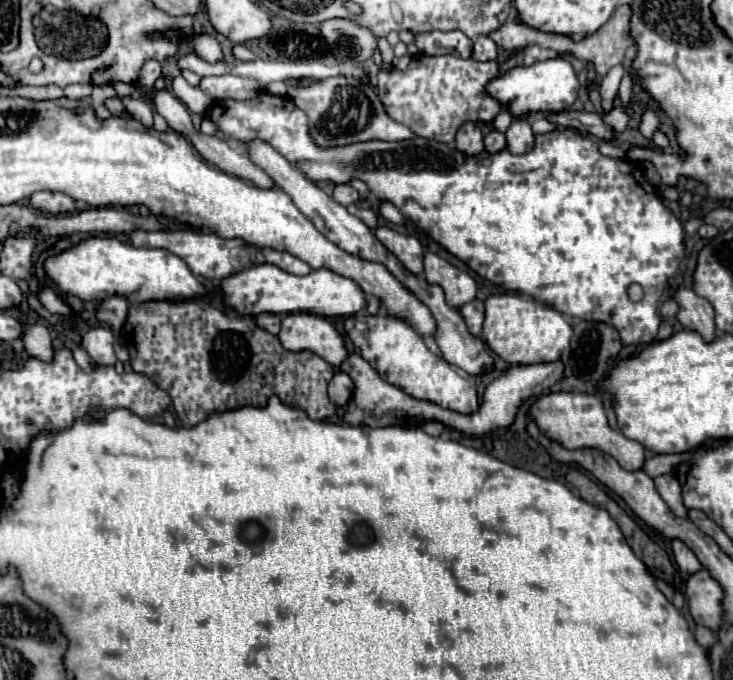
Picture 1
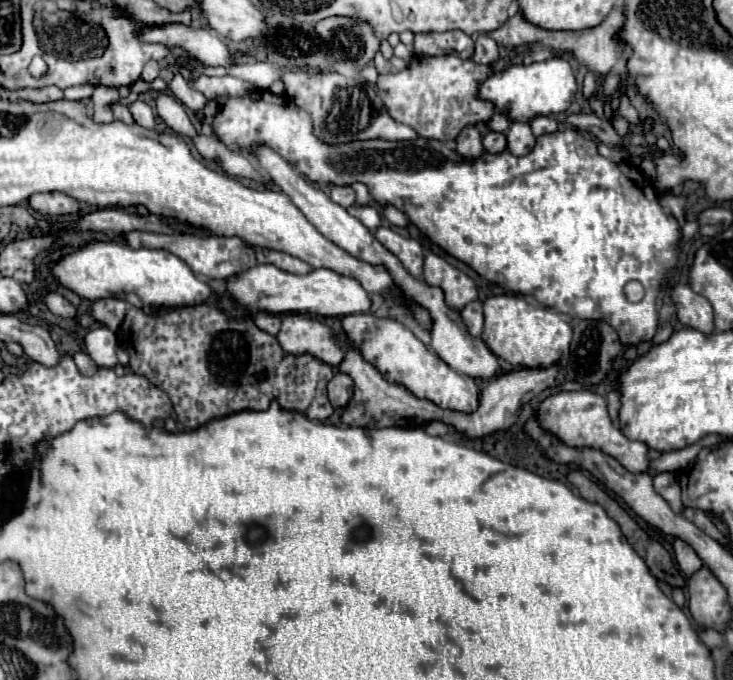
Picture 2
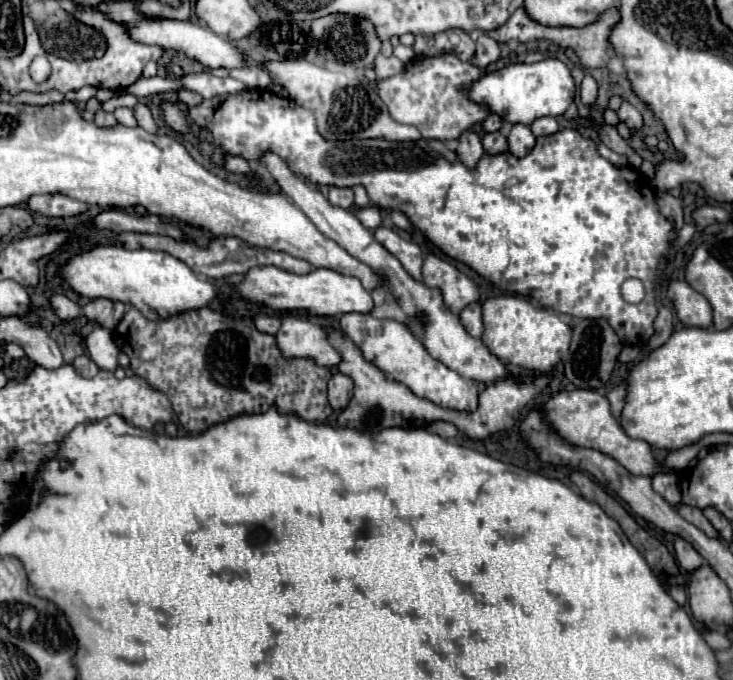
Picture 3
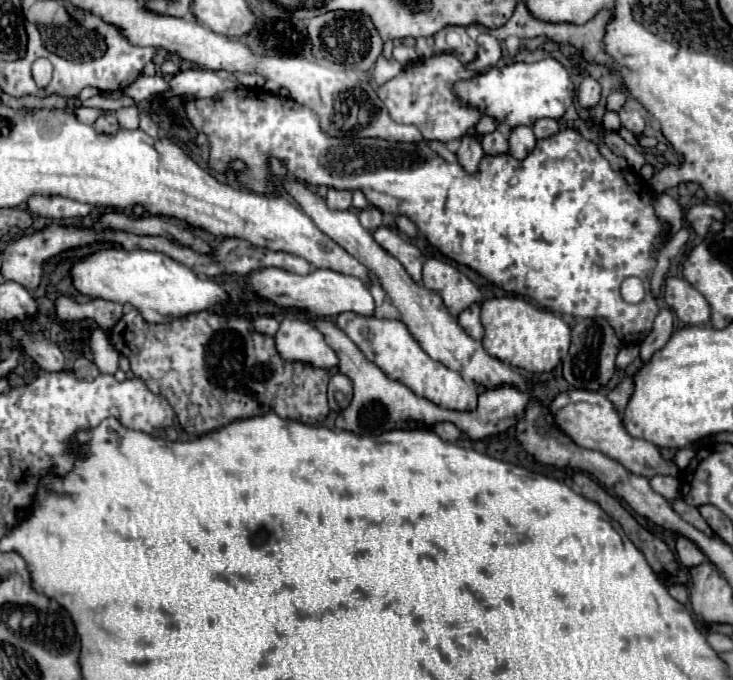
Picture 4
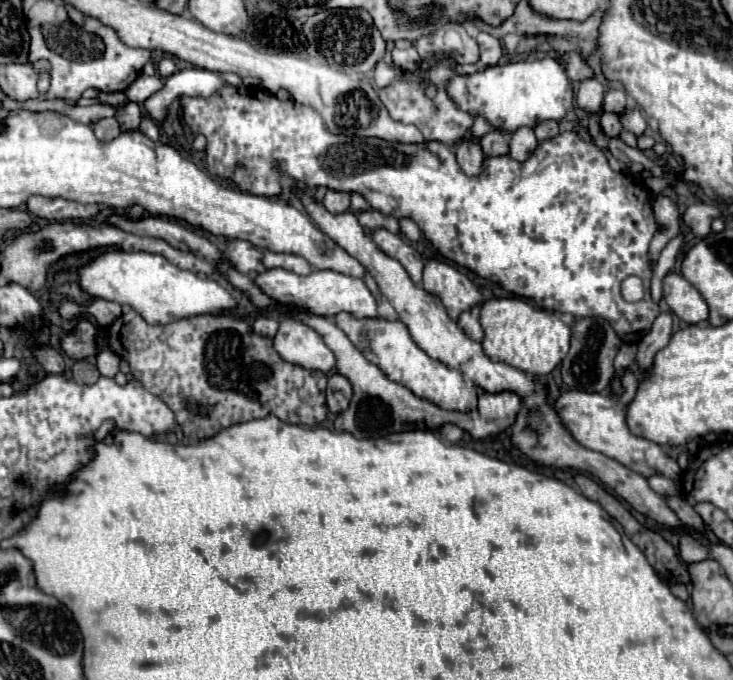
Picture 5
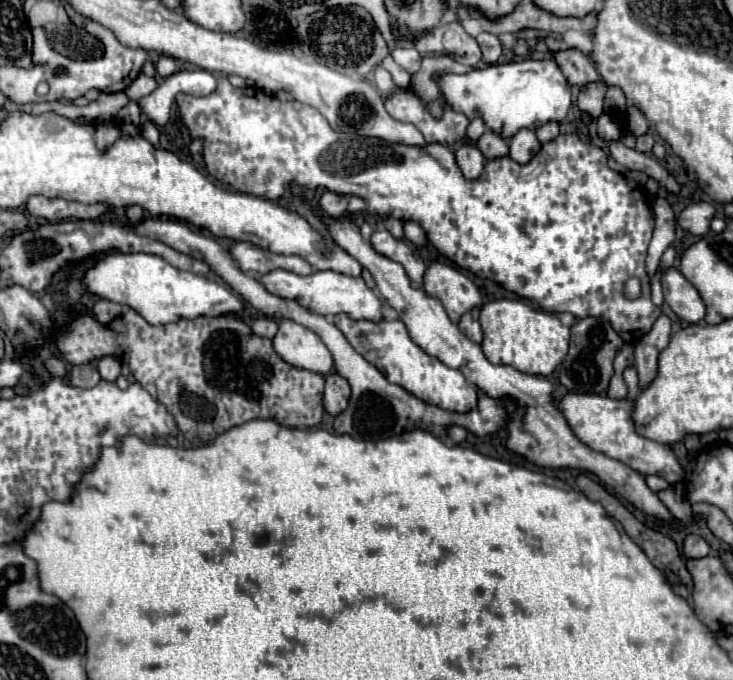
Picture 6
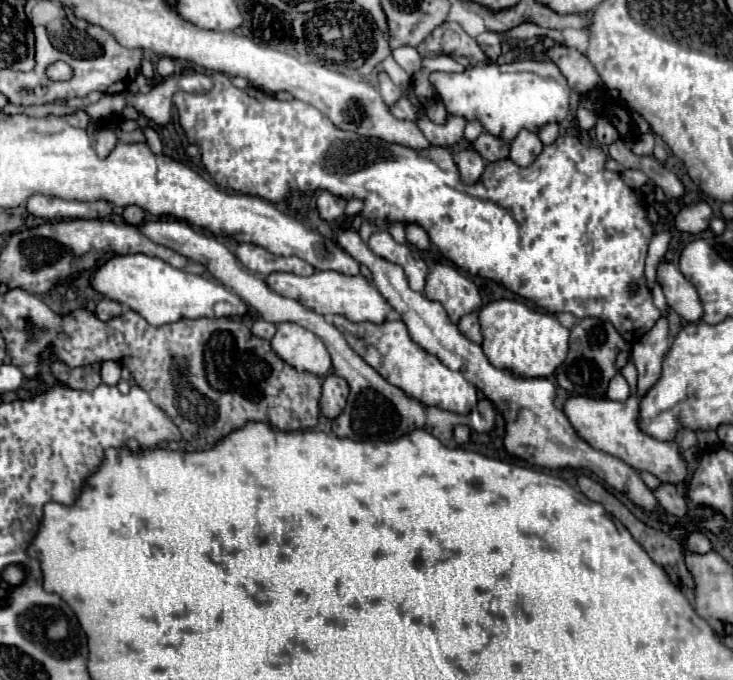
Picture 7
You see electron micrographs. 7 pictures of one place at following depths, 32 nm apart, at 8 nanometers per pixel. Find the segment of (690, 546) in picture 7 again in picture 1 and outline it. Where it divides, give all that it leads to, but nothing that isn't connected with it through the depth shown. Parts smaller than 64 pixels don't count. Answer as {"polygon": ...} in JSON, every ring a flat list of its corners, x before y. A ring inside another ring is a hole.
{"polygon":[[674,540,672,542,672,552,674,552,674,560,676,560,676,564,680,566,682,572,698,572,698,570,702,570,702,564,698,562,696,554,684,542]]}

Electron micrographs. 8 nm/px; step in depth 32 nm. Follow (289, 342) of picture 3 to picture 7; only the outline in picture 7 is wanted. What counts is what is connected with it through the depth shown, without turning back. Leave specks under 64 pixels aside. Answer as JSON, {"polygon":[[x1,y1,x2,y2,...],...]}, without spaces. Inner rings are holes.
{"polygon":[[294,322,278,324,278,332,272,338,272,350,286,364,300,368,300,372,326,376,332,370,332,358,322,340]]}

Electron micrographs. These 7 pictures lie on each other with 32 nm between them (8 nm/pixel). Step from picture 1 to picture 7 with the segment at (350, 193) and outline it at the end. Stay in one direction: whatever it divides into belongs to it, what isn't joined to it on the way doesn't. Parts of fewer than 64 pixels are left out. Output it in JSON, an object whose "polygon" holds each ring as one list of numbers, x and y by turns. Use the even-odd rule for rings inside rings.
{"polygon":[[322,192,318,196,318,212,320,216,326,220,326,222,334,222,334,220,340,220,340,216,344,216,344,210,346,210,346,198,340,198,340,196,334,196,330,192]]}

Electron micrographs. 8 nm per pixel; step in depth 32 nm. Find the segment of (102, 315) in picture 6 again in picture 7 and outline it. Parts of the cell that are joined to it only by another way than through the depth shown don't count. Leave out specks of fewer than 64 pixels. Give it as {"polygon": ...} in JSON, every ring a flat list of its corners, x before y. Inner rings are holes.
{"polygon":[[104,298,104,300,100,300,98,304,96,304,96,316,100,318,100,320,104,320,104,322,108,322,108,320,112,320,112,318,116,318,116,316,120,316,122,314,122,306,118,304,118,302,114,302,114,300,108,300,108,298]]}

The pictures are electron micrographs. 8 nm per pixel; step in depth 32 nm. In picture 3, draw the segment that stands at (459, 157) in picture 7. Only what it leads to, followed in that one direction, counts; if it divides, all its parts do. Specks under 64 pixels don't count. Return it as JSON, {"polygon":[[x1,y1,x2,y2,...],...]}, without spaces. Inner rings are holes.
{"polygon":[[466,130,462,132,462,136,458,138,458,156,460,160,468,166,468,168,474,168,476,166,476,160,480,160,480,156,484,154,484,148,480,144,480,136,478,132,474,130]]}

